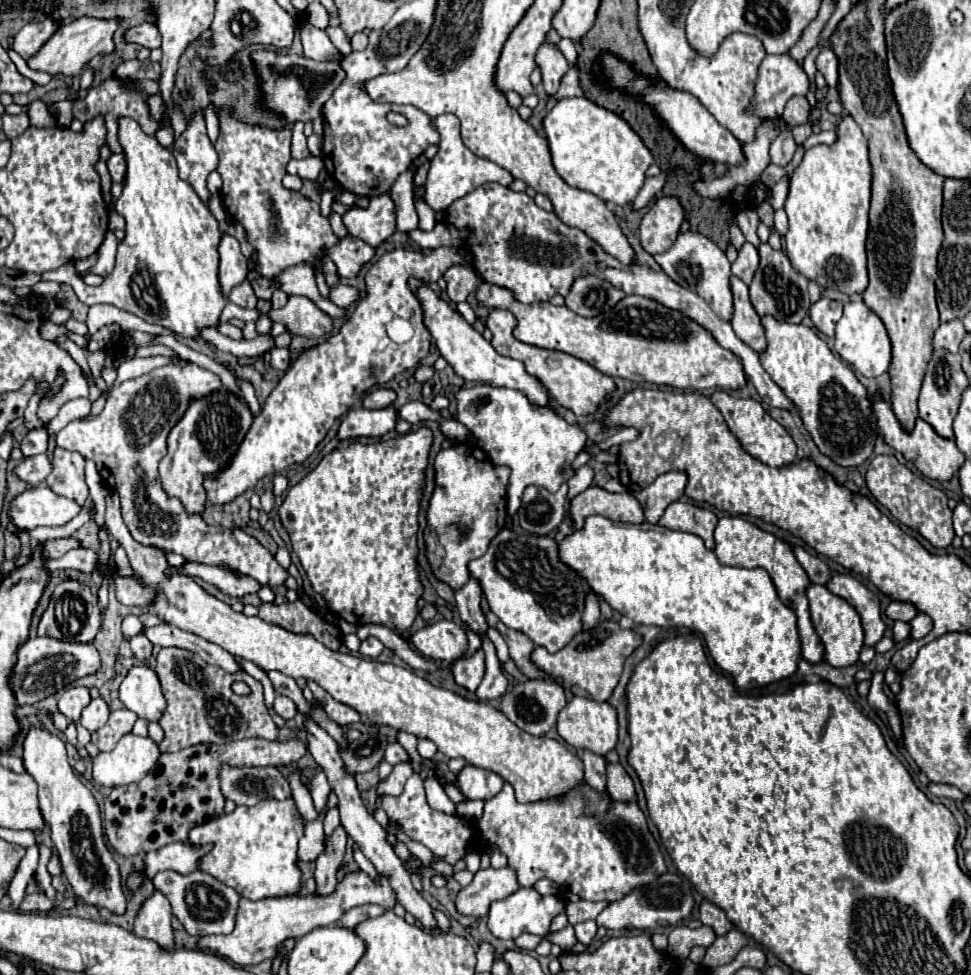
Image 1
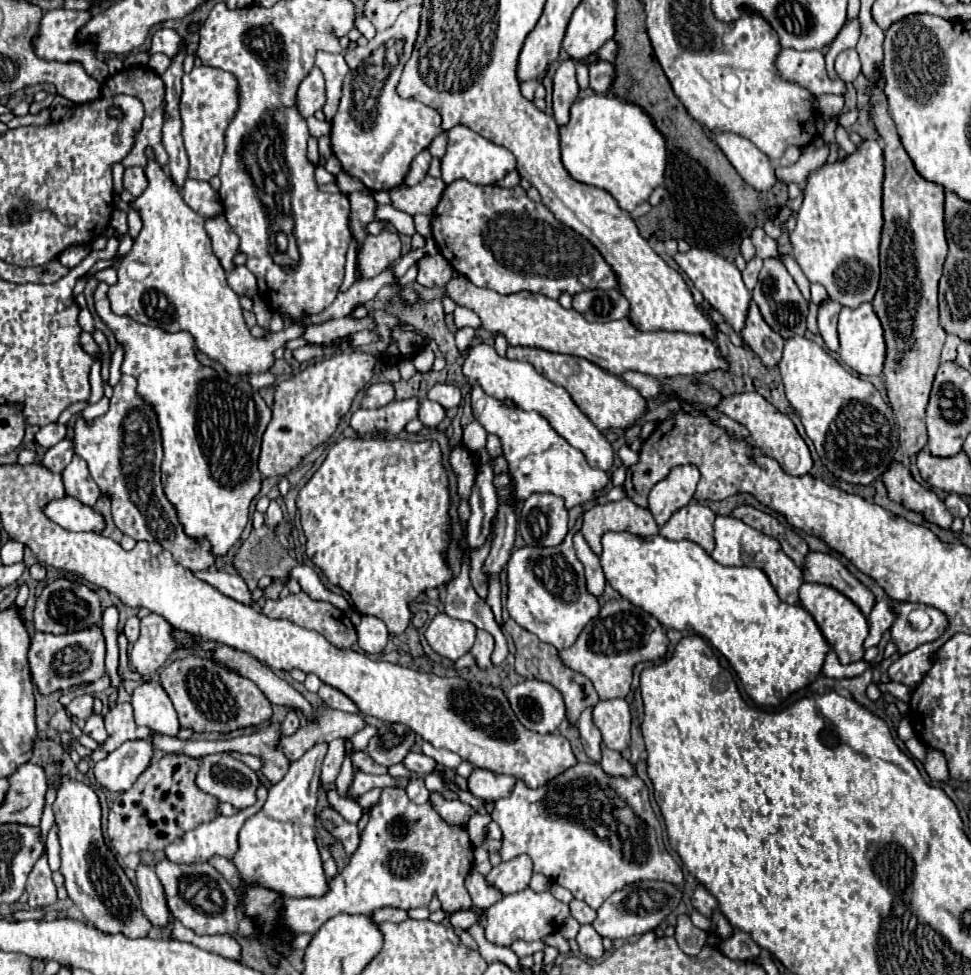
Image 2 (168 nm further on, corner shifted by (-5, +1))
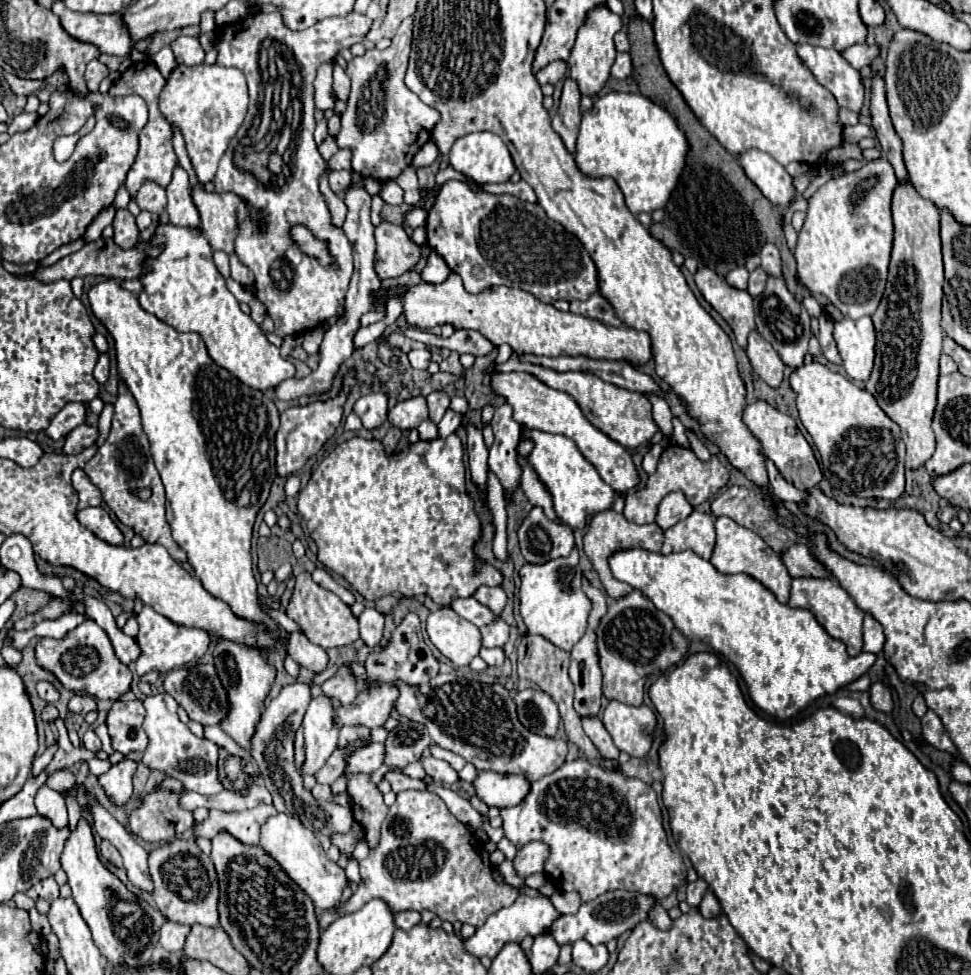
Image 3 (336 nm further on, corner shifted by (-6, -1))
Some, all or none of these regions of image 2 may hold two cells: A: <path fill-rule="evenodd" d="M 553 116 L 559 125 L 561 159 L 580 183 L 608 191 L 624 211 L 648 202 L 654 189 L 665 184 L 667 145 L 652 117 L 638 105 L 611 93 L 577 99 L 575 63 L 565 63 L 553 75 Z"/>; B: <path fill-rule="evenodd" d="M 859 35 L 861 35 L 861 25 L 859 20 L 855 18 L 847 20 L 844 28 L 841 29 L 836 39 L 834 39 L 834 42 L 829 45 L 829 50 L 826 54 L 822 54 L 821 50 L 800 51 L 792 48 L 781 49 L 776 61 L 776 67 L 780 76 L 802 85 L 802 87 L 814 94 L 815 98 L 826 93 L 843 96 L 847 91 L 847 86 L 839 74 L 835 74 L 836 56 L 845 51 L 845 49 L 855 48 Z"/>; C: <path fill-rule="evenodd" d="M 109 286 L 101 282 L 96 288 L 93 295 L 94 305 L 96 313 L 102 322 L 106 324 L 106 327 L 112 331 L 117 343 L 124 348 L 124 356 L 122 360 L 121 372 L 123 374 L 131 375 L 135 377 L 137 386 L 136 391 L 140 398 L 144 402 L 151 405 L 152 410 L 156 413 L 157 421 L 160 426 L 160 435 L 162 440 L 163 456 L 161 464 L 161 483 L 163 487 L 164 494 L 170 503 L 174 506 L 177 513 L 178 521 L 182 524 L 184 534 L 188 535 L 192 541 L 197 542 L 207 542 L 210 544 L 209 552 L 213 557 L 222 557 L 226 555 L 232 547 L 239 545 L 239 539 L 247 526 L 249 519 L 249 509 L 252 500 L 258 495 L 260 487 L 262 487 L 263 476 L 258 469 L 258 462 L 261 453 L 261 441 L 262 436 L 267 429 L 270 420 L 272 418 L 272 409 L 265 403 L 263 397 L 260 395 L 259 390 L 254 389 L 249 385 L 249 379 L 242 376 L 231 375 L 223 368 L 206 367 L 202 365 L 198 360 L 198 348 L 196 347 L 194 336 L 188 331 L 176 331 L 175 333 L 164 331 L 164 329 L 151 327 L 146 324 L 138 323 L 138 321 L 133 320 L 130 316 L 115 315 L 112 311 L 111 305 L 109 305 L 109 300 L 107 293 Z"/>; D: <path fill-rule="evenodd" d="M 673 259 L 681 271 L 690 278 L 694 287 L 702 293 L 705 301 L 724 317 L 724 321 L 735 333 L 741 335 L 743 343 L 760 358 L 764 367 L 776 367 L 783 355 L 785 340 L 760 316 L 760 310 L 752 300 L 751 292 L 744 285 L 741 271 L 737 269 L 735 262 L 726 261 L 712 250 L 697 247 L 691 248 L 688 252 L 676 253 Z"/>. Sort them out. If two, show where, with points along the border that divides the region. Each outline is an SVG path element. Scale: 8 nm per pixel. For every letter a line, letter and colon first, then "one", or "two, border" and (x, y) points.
A: two, border (577, 100), (569, 109), (568, 120), (559, 126)
B: two, border (825, 54), (824, 63), (826, 71), (832, 77), (835, 76)
C: one
D: two, border (752, 300), (749, 303), (745, 323), (740, 333)

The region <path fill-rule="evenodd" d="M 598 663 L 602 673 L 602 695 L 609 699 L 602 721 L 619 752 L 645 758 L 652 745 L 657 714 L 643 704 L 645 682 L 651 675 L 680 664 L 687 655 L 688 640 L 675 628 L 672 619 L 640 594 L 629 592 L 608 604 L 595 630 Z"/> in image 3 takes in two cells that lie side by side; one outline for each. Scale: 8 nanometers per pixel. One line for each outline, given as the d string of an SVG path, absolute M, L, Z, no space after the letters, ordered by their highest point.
M636 591L611 600L595 635L602 673L602 695L609 700L636 706L643 704L647 679L680 664L687 655L689 644L675 628L672 619Z
M610 700L602 716L600 721L619 752L628 753L632 758L645 758L658 723L655 711L644 704L636 706Z

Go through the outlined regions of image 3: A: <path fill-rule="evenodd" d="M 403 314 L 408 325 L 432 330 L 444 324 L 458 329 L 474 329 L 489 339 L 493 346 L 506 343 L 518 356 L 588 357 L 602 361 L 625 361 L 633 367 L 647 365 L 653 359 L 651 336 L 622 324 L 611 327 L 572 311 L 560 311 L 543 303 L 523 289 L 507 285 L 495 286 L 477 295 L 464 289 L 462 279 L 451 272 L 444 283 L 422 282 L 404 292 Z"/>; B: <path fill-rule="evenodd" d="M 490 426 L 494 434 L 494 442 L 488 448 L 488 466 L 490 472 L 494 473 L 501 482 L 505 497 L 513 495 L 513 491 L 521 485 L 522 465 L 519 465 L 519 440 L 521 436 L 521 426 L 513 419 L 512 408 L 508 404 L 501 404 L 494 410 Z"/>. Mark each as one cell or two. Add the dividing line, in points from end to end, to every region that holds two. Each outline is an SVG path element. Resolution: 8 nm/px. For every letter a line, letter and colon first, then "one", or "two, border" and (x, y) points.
A: one
B: one

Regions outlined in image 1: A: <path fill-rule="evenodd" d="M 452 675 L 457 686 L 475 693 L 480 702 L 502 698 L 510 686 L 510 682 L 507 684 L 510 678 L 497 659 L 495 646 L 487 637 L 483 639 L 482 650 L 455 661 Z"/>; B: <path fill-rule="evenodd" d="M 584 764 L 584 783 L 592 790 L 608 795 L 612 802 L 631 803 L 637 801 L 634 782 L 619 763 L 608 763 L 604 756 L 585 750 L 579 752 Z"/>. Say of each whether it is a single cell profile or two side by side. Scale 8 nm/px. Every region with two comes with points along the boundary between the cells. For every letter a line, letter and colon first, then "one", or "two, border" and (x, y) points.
A: two, border (482, 649), (485, 669), (482, 680), (474, 692)
B: two, border (608, 763), (605, 770), (607, 793)

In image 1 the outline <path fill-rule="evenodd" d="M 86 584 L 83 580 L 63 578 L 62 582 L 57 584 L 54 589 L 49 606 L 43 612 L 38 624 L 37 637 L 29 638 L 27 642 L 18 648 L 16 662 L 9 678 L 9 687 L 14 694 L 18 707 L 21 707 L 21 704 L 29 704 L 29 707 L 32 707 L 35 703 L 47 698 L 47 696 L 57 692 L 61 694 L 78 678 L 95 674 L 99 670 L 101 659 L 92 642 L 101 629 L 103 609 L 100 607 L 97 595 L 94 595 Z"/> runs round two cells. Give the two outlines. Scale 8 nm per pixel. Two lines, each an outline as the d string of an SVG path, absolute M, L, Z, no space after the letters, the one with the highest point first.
M63 578L57 584L52 594L49 606L43 612L38 624L37 637L56 638L65 642L92 643L101 629L101 613L97 595L86 585L83 580L77 581Z
M48 637L29 638L18 648L9 687L18 707L21 704L32 707L47 696L57 692L61 694L78 678L95 674L100 666L100 655L92 643L65 642Z

